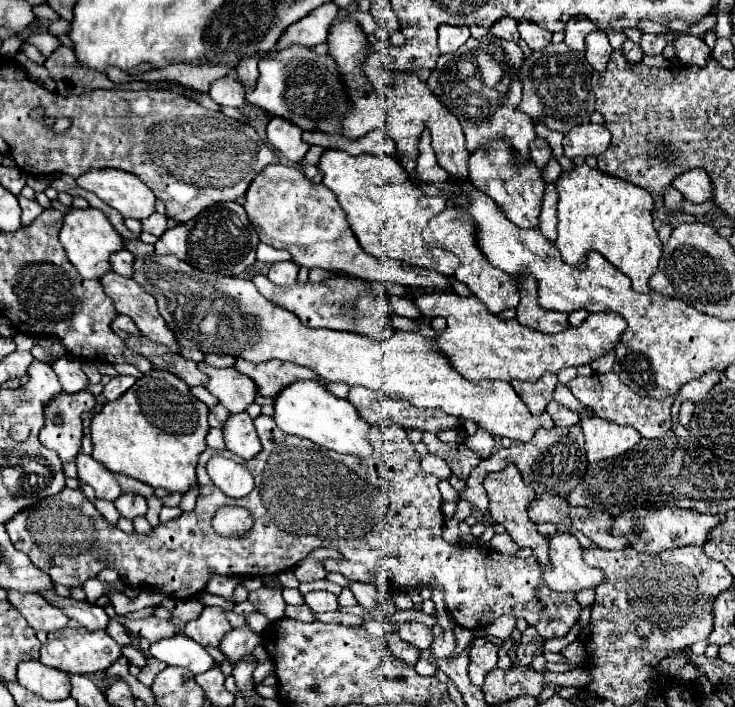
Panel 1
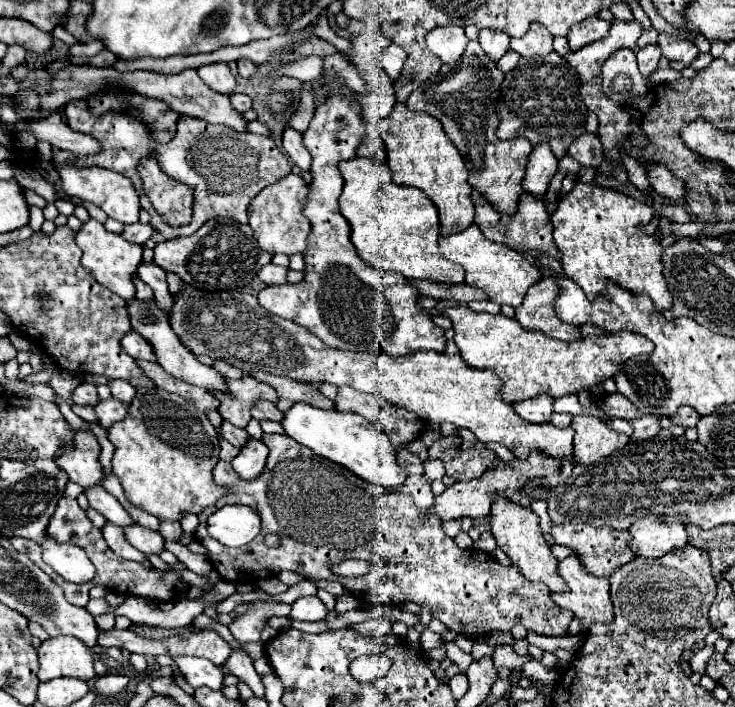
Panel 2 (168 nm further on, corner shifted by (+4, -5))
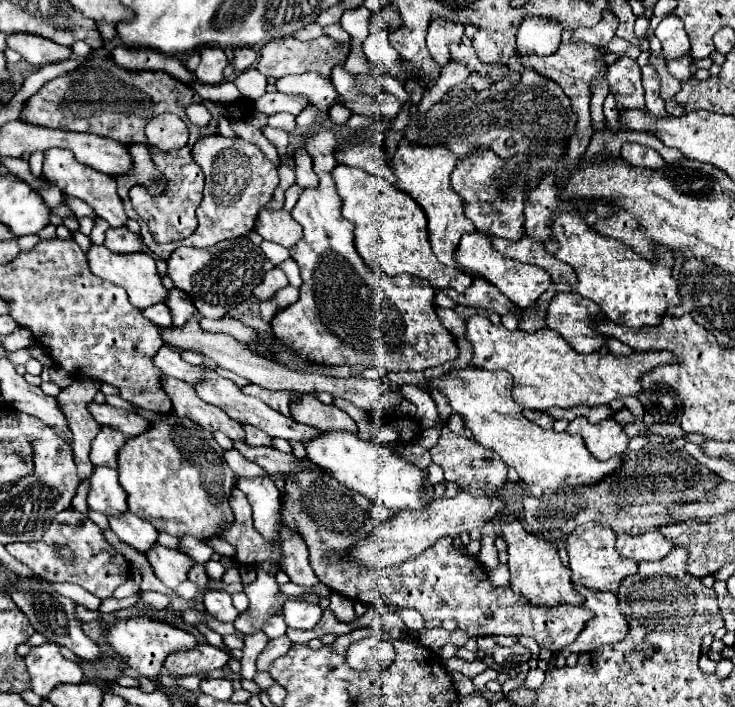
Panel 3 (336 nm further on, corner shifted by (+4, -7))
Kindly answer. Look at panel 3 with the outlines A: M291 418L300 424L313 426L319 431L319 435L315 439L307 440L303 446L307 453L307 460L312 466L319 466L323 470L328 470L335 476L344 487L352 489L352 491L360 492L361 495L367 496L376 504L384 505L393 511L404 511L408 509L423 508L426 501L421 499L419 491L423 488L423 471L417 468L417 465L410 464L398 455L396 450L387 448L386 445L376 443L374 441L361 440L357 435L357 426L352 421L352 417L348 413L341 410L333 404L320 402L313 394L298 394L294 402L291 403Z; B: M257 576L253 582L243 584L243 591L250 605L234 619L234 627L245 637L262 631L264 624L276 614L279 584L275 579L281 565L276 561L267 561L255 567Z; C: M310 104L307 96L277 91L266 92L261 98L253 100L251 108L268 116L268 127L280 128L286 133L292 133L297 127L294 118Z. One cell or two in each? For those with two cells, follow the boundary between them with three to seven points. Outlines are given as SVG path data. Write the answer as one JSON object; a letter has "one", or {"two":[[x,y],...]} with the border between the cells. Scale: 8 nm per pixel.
{"A":{"two":[[319,431],[341,428],[355,433]]},"B":"one","C":{"two":[[268,117],[279,112],[286,112],[294,117]]}}

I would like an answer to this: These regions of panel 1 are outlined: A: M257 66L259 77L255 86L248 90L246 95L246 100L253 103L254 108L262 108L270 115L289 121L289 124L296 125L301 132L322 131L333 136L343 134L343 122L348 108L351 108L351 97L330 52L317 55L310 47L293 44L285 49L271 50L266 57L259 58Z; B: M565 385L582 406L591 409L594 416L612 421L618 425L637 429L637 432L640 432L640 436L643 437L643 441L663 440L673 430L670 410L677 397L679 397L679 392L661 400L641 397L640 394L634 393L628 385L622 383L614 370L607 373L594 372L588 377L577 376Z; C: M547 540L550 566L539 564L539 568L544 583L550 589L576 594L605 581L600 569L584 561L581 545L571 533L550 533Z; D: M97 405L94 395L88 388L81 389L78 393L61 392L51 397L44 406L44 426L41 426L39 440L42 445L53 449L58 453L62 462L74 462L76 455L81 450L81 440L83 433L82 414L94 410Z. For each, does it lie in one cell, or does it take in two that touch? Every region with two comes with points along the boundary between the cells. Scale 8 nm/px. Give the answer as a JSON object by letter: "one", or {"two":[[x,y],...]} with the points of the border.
{"A":"one","B":"one","C":"one","D":"one"}

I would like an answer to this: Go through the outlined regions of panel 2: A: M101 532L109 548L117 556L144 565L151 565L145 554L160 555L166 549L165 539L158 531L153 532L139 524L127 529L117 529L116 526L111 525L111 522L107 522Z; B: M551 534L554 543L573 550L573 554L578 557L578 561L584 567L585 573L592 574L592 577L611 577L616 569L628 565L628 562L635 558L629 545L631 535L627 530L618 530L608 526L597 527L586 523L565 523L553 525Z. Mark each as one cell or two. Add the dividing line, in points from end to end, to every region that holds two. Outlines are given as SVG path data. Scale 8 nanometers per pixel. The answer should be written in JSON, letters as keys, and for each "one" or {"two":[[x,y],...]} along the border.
{"A":{"two":[[123,529],[125,537],[144,554]]},"B":"one"}

